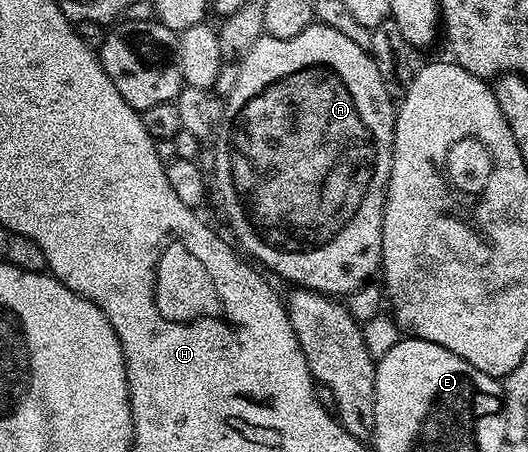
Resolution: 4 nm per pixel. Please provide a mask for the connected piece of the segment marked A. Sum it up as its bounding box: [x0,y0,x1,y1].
[212,23,396,295]

